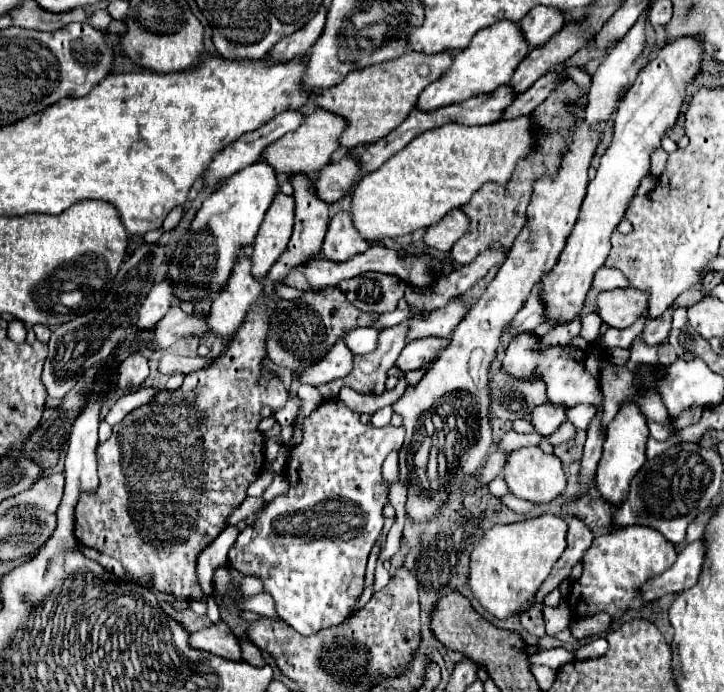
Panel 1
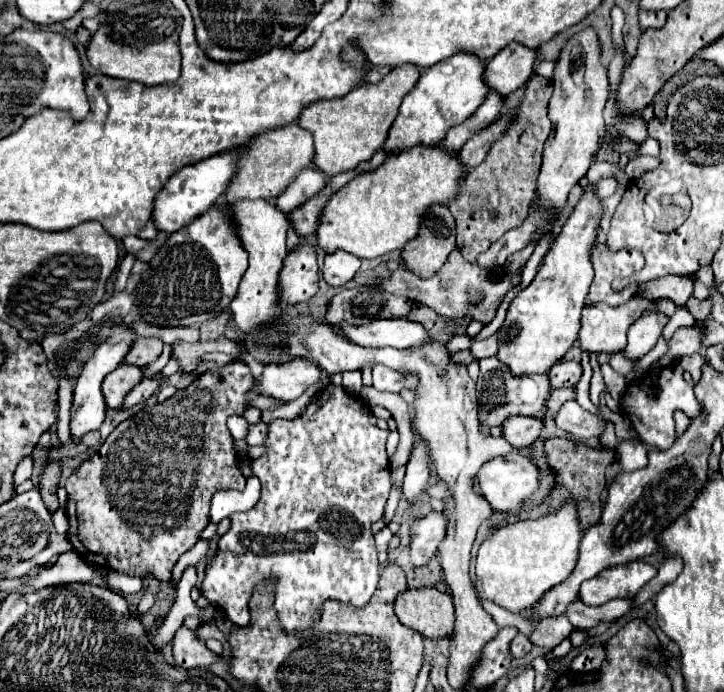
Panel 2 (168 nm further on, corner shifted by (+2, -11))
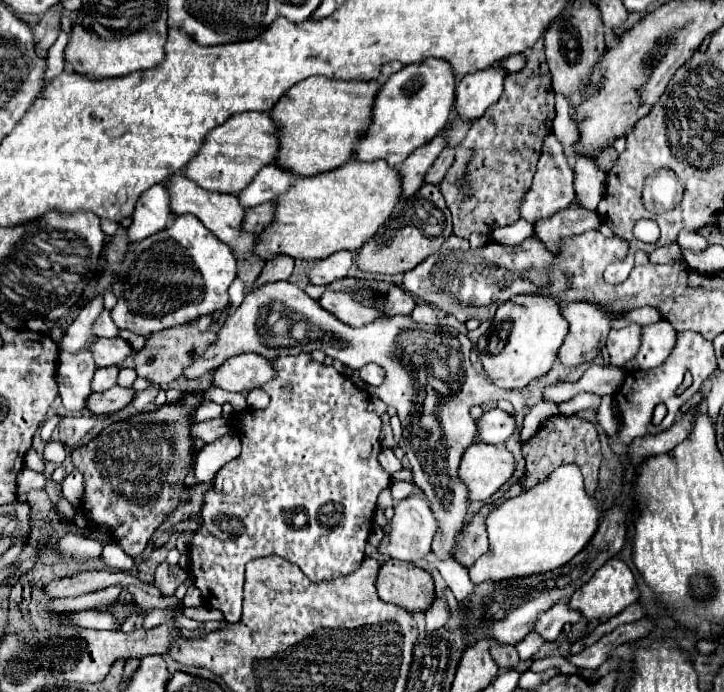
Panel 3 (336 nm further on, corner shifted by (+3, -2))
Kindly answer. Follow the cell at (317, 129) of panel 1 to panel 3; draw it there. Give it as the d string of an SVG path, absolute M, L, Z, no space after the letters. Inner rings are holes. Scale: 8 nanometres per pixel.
M240 113L232 115L226 123L216 127L204 141L204 147L196 155L196 159L190 161L186 167L186 177L190 177L194 183L208 191L218 193L240 193L252 179L258 175L258 171L270 163L274 163L276 155L280 151L280 127L276 127L276 121L270 117L270 113Z

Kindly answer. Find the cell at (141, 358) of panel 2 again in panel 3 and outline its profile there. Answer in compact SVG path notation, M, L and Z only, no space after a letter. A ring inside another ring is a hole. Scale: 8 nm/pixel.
M112 337L112 339L96 339L96 343L90 349L94 353L94 361L98 367L108 367L108 365L120 365L126 359L130 359L132 355L136 355L136 351L132 349L132 345L122 339L122 337Z

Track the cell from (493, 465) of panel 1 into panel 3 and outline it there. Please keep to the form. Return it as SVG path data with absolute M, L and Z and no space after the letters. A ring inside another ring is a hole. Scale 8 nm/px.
M408 497L394 511L392 533L382 539L378 553L422 565L436 533L436 523L430 523L428 501L424 497Z

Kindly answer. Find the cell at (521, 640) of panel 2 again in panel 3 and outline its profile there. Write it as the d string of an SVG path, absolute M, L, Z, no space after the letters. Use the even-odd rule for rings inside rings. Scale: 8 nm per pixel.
M494 643L492 645L492 655L494 655L494 661L498 663L500 669L514 669L518 665L516 645L504 645L504 647L500 647L500 643Z

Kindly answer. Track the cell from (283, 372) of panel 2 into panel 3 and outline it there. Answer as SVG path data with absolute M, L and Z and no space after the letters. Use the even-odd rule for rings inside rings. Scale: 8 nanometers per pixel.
M236 355L216 369L214 385L226 391L248 393L274 377L276 369L270 359L264 359L262 355Z

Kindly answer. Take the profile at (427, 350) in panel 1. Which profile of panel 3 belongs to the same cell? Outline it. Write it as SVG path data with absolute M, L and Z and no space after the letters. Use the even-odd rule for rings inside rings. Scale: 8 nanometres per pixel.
M364 365L362 369L360 369L360 377L368 383L368 385L380 385L380 383L384 383L384 379L386 379L386 371L380 367L380 365Z

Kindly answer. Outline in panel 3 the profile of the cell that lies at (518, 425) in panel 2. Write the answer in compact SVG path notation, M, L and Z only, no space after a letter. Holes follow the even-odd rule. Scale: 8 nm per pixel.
M490 409L478 419L478 439L490 445L502 445L518 429L512 413L502 409Z

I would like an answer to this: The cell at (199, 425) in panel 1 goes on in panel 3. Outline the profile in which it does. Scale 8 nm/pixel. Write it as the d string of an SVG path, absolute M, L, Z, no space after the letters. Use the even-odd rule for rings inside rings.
M186 393L178 403L166 403L154 411L114 421L90 443L72 451L72 463L84 475L86 485L82 513L92 527L106 533L108 541L120 545L130 557L138 557L148 547L156 529L176 507L190 503L184 477L198 453L190 429L194 425L192 415L202 403L200 395Z

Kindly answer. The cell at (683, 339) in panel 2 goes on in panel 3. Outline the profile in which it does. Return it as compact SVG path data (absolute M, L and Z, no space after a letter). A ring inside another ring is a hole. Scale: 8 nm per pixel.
M664 319L654 323L654 325L644 327L640 351L630 361L630 365L638 367L638 369L654 369L654 367L658 367L674 351L676 335L678 335L678 331L672 329L672 325L666 323Z

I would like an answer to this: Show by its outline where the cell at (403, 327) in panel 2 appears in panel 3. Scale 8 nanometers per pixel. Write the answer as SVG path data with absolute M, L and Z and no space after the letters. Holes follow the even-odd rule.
M324 293L318 301L326 311L330 311L332 315L336 315L340 321L352 325L352 327L362 327L366 323L374 323L376 319L386 319L384 313L372 309L372 307L364 307L352 299L346 297L346 293Z

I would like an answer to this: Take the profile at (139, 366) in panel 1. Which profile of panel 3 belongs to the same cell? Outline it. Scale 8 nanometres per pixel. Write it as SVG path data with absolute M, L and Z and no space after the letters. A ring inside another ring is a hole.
M118 365L96 369L94 379L92 379L92 391L100 391L102 393L102 391L108 391L110 387L114 387L116 379L118 379L118 373L120 373Z

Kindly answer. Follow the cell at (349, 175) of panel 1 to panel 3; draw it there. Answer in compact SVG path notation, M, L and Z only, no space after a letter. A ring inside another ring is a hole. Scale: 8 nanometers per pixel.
M272 163L264 167L244 191L238 193L238 199L244 207L256 207L270 199L276 199L278 195L284 195L284 191L292 187L296 177L298 175L294 171L286 171L284 167Z

